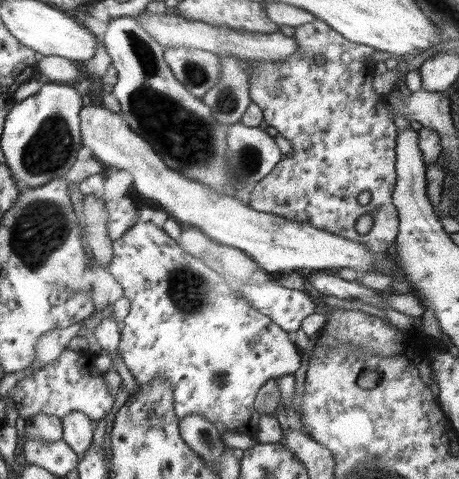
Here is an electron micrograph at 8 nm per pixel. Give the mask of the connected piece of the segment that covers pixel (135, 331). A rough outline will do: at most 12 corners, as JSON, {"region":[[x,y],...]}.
{"region":[[138,220],[108,272],[119,353],[168,379],[176,416],[254,437],[293,336],[163,228]]}

